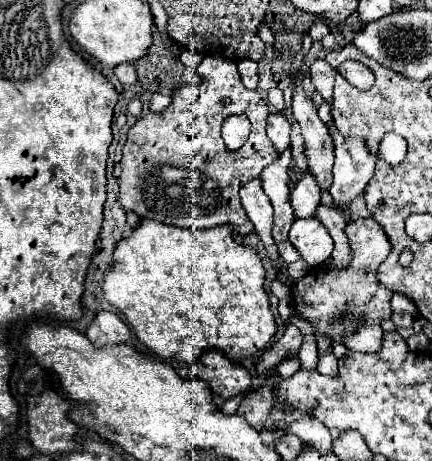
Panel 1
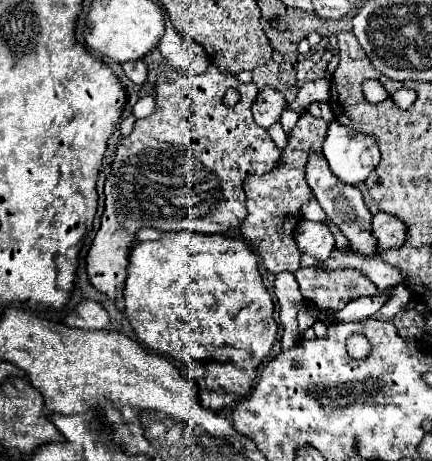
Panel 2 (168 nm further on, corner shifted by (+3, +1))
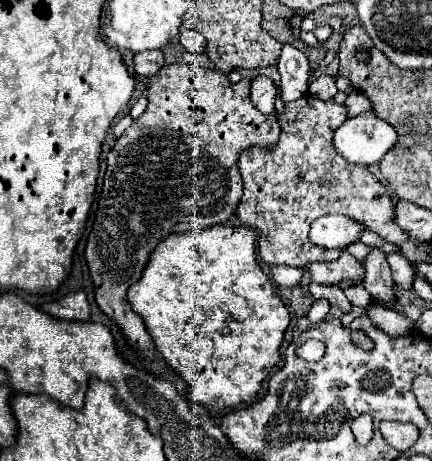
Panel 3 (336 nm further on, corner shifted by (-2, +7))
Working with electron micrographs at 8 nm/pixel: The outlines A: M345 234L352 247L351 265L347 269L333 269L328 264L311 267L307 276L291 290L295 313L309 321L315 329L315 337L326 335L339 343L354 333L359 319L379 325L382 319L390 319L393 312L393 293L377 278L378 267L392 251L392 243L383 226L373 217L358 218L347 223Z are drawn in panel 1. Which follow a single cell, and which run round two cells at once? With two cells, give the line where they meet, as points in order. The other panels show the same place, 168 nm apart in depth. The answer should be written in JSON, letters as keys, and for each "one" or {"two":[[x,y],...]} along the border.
{"A":"one"}

